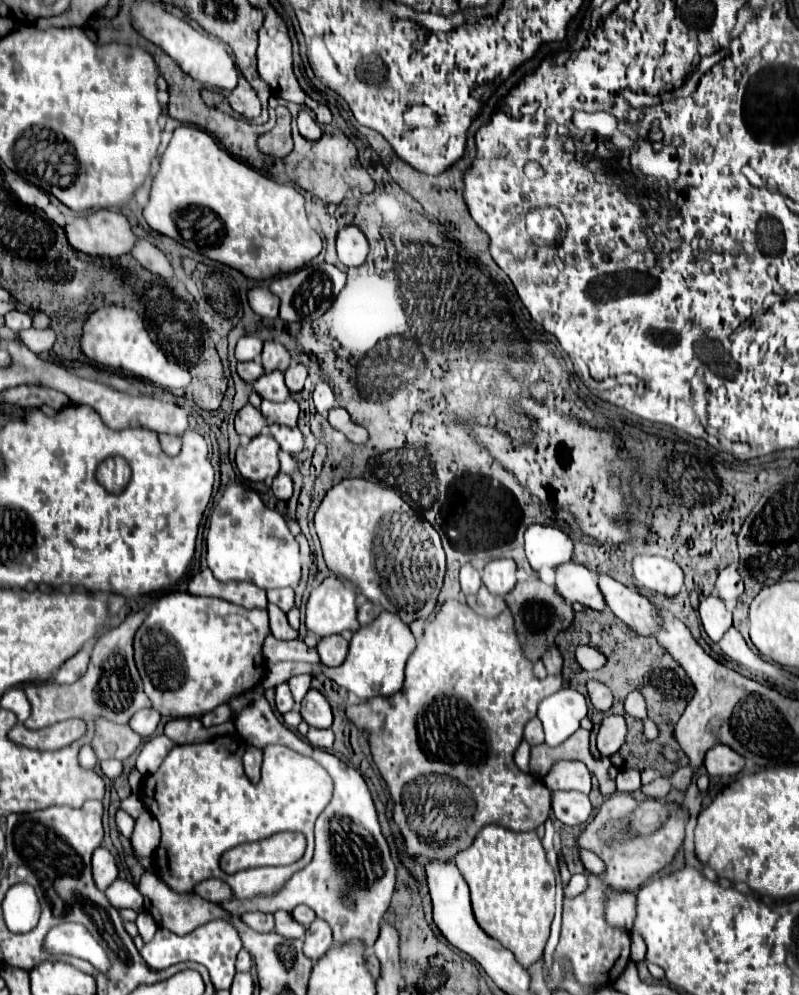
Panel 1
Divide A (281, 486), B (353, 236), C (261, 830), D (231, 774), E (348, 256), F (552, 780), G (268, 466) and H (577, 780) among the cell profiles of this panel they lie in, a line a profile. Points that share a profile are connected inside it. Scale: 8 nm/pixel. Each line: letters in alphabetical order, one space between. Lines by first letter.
A
B E
C D
F H
G

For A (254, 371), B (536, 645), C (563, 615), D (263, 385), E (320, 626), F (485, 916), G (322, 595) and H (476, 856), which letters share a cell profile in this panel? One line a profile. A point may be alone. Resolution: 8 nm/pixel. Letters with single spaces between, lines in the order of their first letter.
A
B C
D
E G
F H

